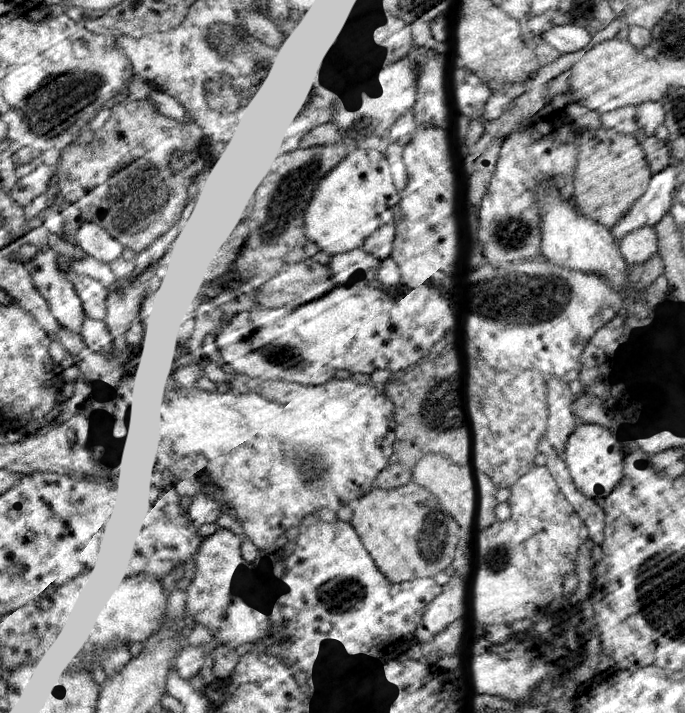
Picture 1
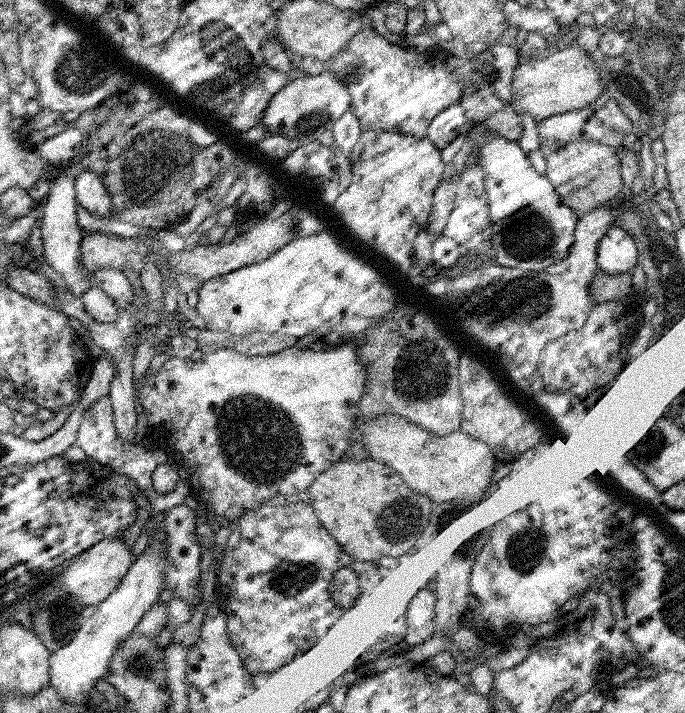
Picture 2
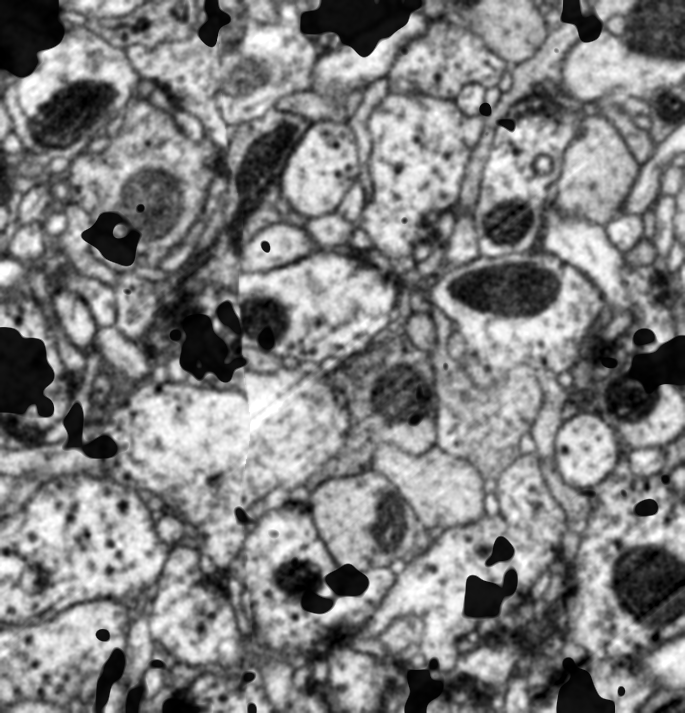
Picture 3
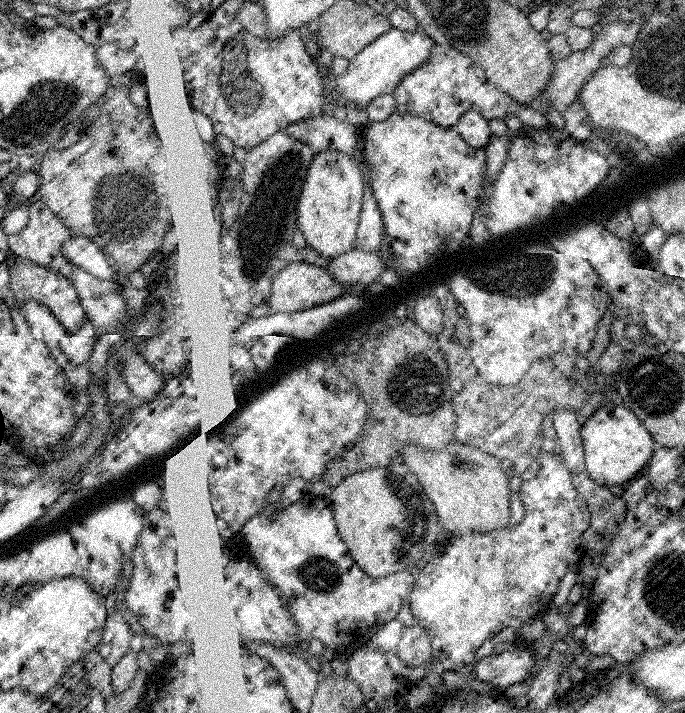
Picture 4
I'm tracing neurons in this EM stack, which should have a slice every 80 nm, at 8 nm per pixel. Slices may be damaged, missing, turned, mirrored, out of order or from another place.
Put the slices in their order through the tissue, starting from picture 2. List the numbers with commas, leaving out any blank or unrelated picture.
2, 1, 3, 4

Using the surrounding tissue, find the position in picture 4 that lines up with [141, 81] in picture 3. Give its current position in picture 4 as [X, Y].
[118, 78]

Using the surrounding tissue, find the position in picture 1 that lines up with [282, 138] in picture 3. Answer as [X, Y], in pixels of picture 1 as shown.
[311, 171]

